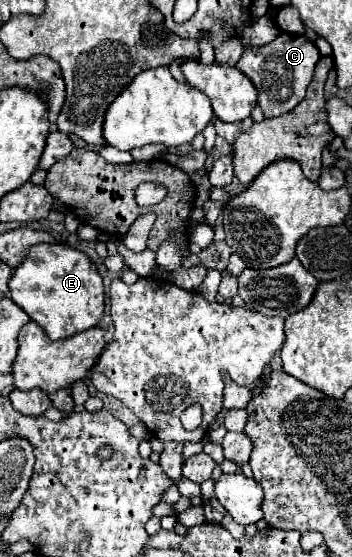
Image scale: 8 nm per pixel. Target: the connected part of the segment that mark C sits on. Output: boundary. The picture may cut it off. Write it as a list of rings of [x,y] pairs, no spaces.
[[[282,32],[270,44],[246,46],[242,52],[242,58],[238,60],[238,68],[254,82],[258,90],[258,104],[264,116],[274,118],[284,112],[290,112],[304,99],[318,60],[320,60],[320,52],[306,36]]]

